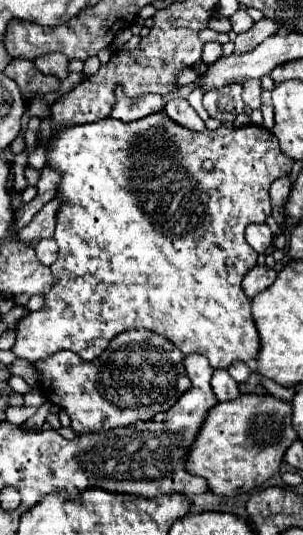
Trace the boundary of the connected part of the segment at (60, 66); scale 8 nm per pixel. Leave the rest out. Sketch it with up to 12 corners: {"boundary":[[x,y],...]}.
{"boundary":[[48,53],[34,61],[44,75],[68,77],[68,57]]}

